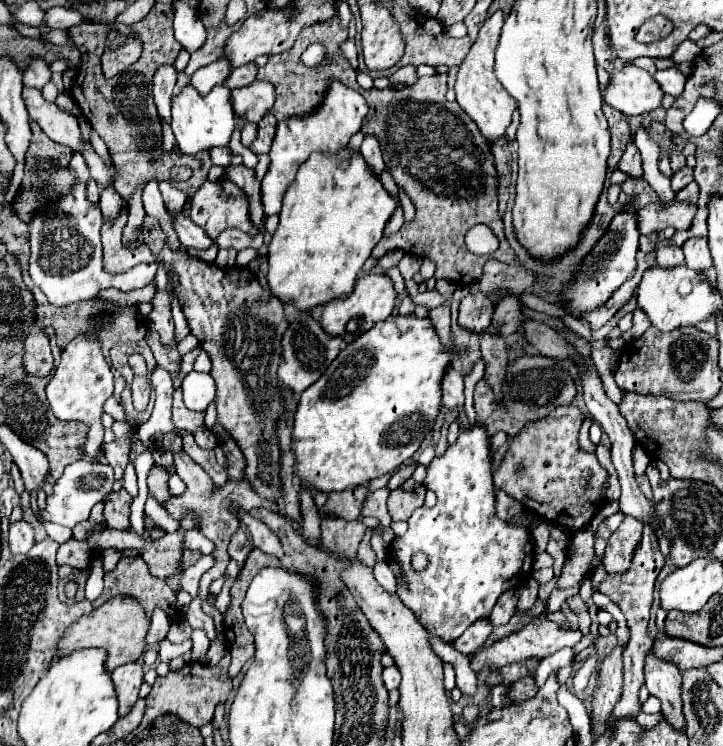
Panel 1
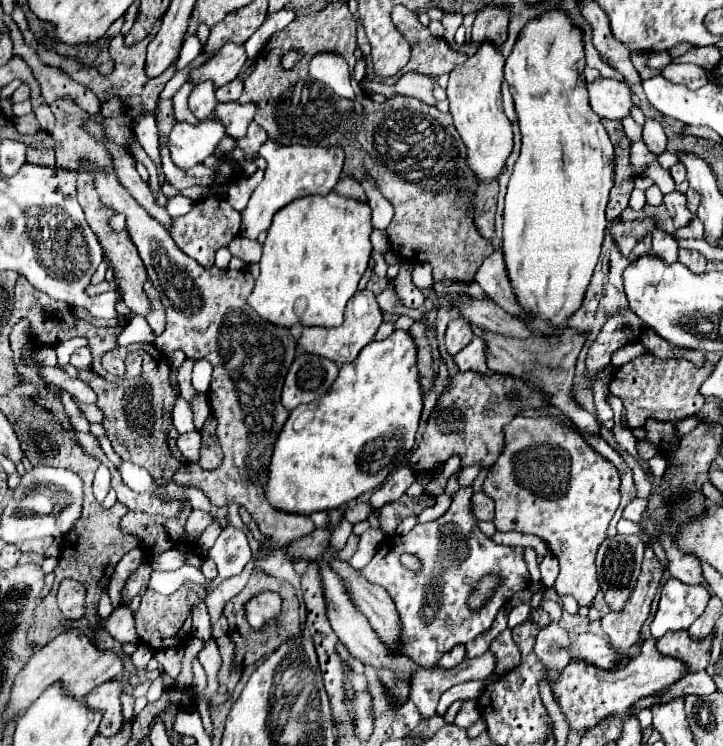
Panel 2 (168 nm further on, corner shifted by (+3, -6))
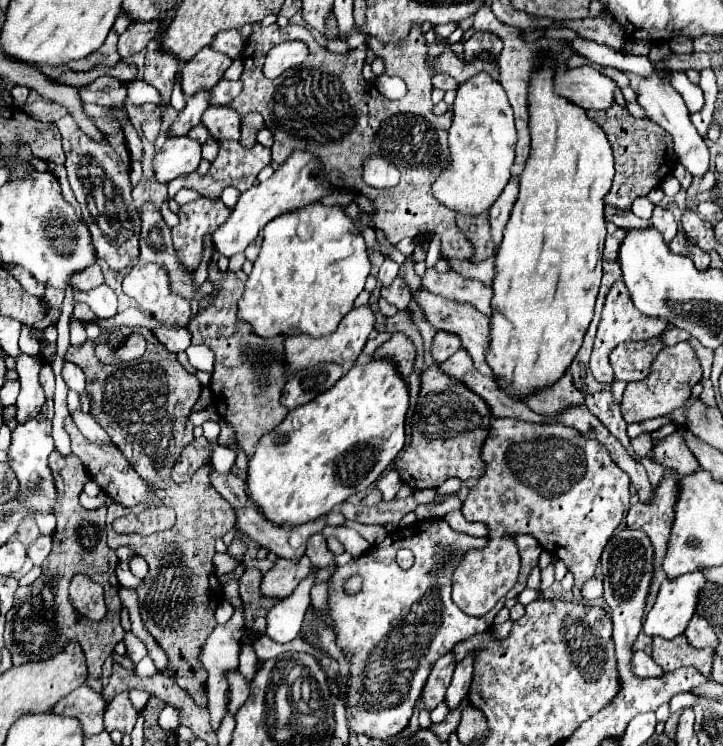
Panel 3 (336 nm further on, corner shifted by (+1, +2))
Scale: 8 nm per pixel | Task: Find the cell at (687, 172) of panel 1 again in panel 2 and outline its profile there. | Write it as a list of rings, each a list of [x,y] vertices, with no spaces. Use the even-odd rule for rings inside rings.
[[[673,191],[673,193],[665,195],[663,203],[665,203],[665,207],[667,207],[667,211],[669,211],[675,227],[683,227],[683,225],[687,225],[687,221],[693,219],[693,215],[689,213],[689,209],[685,205],[685,193]]]

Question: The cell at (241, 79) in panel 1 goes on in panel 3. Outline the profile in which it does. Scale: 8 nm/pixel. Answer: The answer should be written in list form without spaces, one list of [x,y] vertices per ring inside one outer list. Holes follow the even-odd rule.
[[[221,79],[213,89],[211,89],[211,97],[209,97],[209,105],[231,105],[231,101],[241,93],[241,81],[227,81],[227,79]]]

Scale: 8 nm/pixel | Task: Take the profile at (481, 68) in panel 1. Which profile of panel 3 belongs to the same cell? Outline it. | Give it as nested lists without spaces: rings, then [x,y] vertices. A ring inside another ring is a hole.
[[[477,73],[473,79],[457,87],[453,105],[453,125],[449,129],[449,167],[433,183],[433,197],[463,215],[477,217],[491,209],[511,179],[515,159],[515,123],[513,109],[499,81],[487,73]]]

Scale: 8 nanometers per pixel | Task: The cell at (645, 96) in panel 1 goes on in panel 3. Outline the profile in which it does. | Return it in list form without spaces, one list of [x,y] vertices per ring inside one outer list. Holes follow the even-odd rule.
[[[589,65],[557,71],[553,85],[557,95],[583,107],[585,111],[609,109],[613,103],[615,83]]]

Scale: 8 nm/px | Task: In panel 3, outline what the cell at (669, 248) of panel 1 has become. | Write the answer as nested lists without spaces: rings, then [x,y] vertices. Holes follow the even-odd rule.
[[[655,207],[653,209],[653,217],[651,217],[651,225],[663,235],[663,239],[667,243],[677,235],[677,221],[673,219],[673,215],[671,215],[669,209]]]

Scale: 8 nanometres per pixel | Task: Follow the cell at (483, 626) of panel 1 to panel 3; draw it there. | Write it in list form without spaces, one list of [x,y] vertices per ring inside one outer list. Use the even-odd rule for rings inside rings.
[[[451,653],[443,655],[435,663],[435,669],[431,669],[431,675],[427,679],[427,685],[425,685],[423,693],[421,693],[423,709],[433,711],[443,701],[445,691],[447,691],[447,687],[451,683],[453,671],[455,671],[455,657],[451,657]]]

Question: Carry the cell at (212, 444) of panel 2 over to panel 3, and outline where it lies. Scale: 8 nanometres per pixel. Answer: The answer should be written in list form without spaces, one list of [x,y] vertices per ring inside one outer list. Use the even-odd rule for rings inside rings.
[[[199,437],[195,439],[193,443],[189,443],[181,457],[175,461],[173,465],[173,471],[171,471],[171,479],[175,483],[183,483],[183,481],[189,481],[189,477],[201,467],[205,465],[205,461],[211,459],[211,445],[207,443],[205,437]]]

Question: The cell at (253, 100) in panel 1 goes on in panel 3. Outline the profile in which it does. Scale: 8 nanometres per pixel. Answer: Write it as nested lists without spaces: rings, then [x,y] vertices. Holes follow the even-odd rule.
[[[207,107],[201,117],[201,125],[207,127],[215,141],[239,139],[239,121],[241,115],[237,115],[231,107]]]

